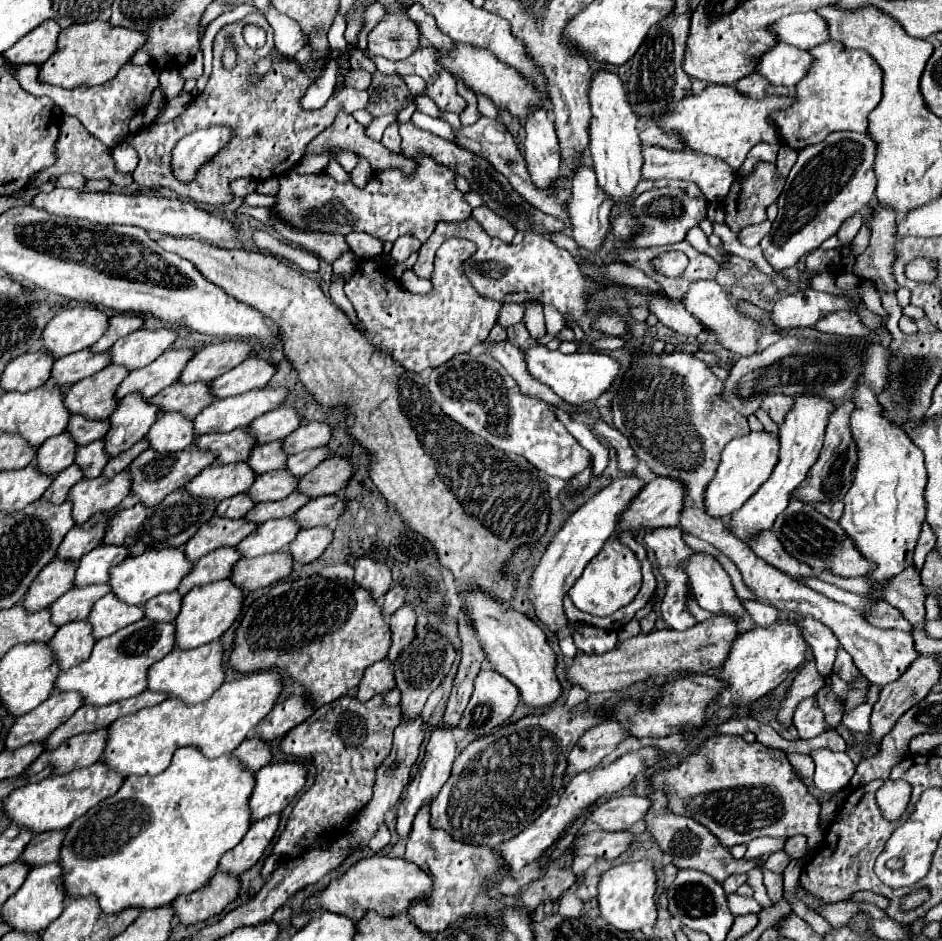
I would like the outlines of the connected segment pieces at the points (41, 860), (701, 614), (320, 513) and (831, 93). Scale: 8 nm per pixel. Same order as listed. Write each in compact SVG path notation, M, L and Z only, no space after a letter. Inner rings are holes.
M60 830L60 832L42 832L42 834L34 836L28 842L28 846L24 848L24 852L20 856L20 862L24 862L30 868L56 862L62 838L64 838L64 830Z
M689 589L689 591L688 591L686 607L687 607L688 611L694 616L694 618L696 619L697 622L702 622L702 621L710 618L710 616L712 616L711 612L701 608L698 605L697 601L693 597L691 589Z
M338 494L318 496L318 498L310 500L304 508L300 508L292 516L292 520L296 520L296 524L300 528L328 526L328 524L332 524L340 516L342 510L344 510L344 500Z
M828 40L810 52L814 56L814 66L810 74L794 88L796 102L790 108L772 114L784 144L794 150L816 144L816 140L824 140L836 130L866 132L868 114L876 108L876 104L880 104L882 96L880 66L872 60L872 56L866 56L866 52L846 48L836 40Z

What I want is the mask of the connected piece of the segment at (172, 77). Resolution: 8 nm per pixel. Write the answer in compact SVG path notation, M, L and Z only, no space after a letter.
M176 68L161 71L159 84L167 99L179 95L183 91L185 80L180 76Z

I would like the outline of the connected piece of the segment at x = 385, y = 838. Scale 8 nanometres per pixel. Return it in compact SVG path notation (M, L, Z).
M382 824L380 830L376 832L376 836L372 838L372 842L368 844L368 848L370 848L374 854L378 854L378 852L382 852L388 844L390 844L390 832L388 832L386 824Z

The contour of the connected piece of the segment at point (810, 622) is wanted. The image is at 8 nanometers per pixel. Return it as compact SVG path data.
M790 612L790 614L782 614L780 620L798 622L804 628L806 642L812 646L812 652L816 658L816 668L824 678L828 678L832 674L836 652L840 646L840 642L836 640L836 634L828 626L814 620L812 616L800 616L800 614Z

